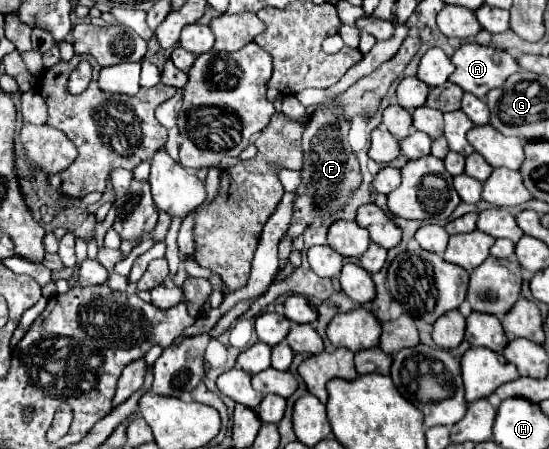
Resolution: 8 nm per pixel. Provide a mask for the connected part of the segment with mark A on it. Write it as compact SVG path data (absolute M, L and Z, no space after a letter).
M481 44L459 46L451 56L451 62L455 64L455 72L449 76L449 82L475 94L477 98L485 98L491 88L499 88L519 70L511 54Z

